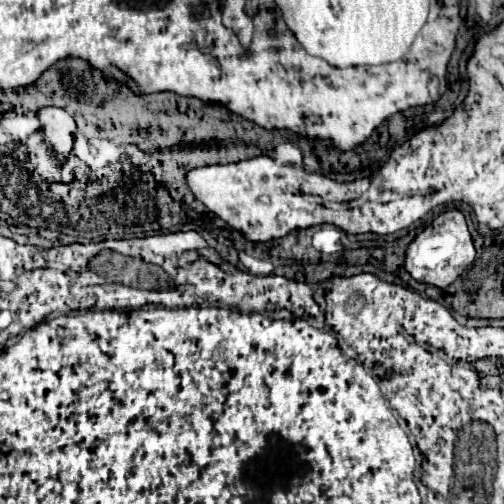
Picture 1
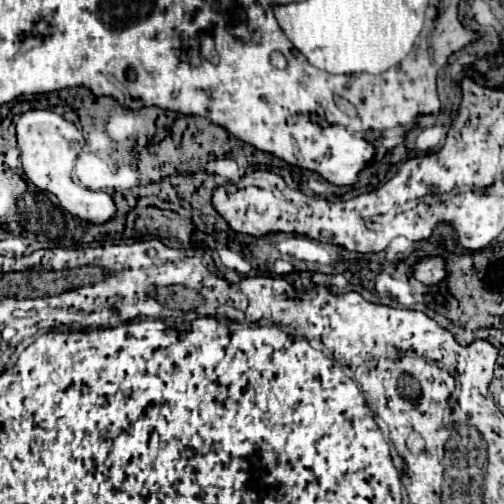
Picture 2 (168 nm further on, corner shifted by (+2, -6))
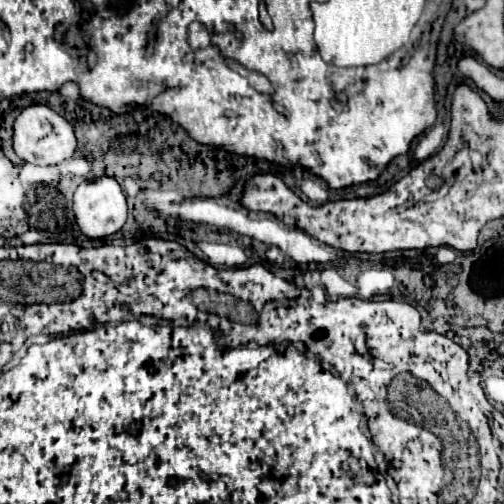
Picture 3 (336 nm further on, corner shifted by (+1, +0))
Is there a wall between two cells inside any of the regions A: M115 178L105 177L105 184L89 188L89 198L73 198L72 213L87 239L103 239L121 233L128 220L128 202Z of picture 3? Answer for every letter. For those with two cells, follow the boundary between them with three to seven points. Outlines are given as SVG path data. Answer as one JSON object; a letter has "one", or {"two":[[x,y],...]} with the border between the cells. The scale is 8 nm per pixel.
{"A":"one"}

